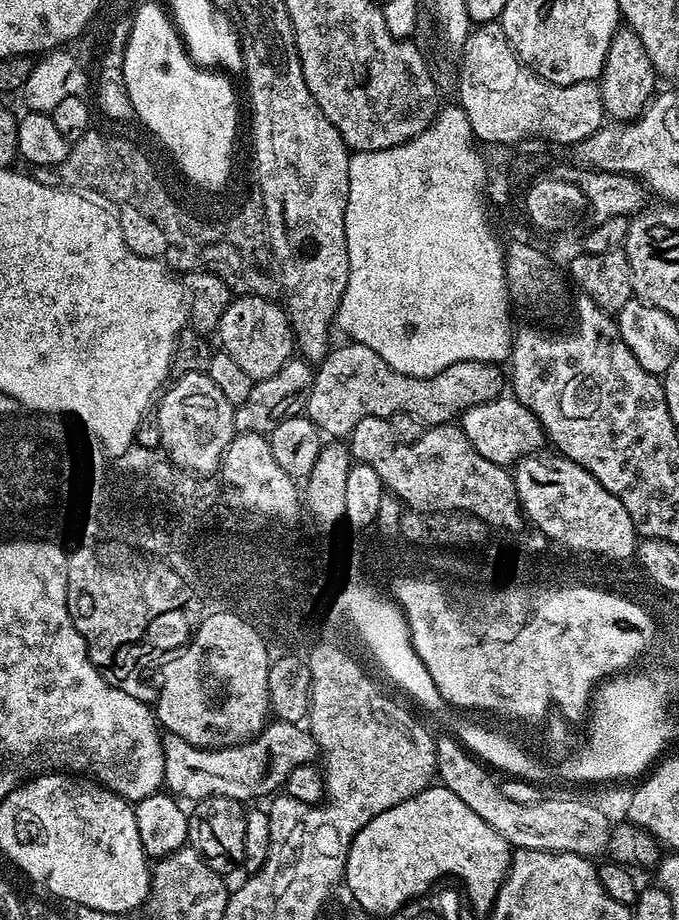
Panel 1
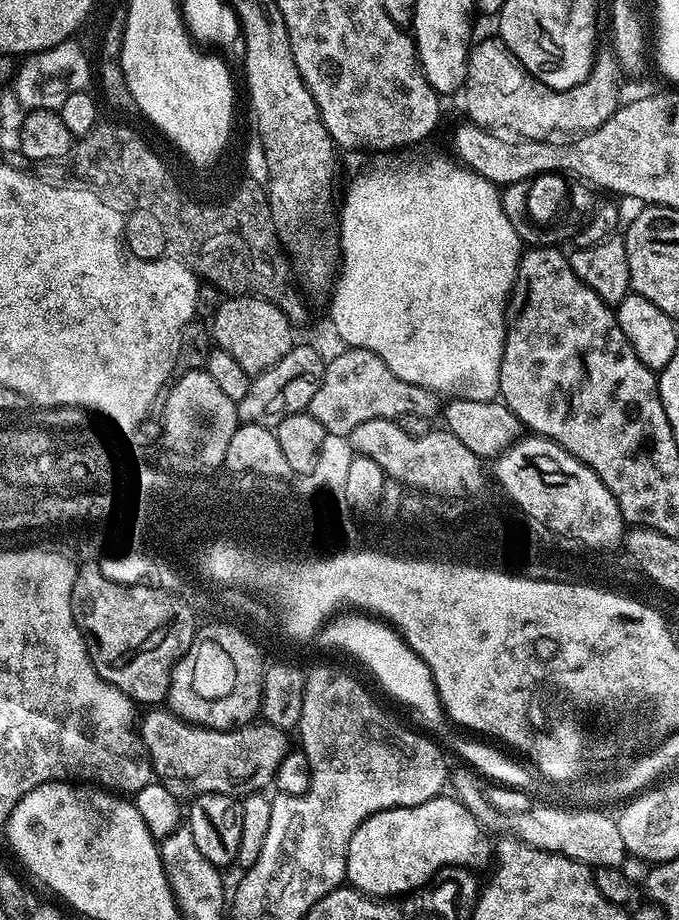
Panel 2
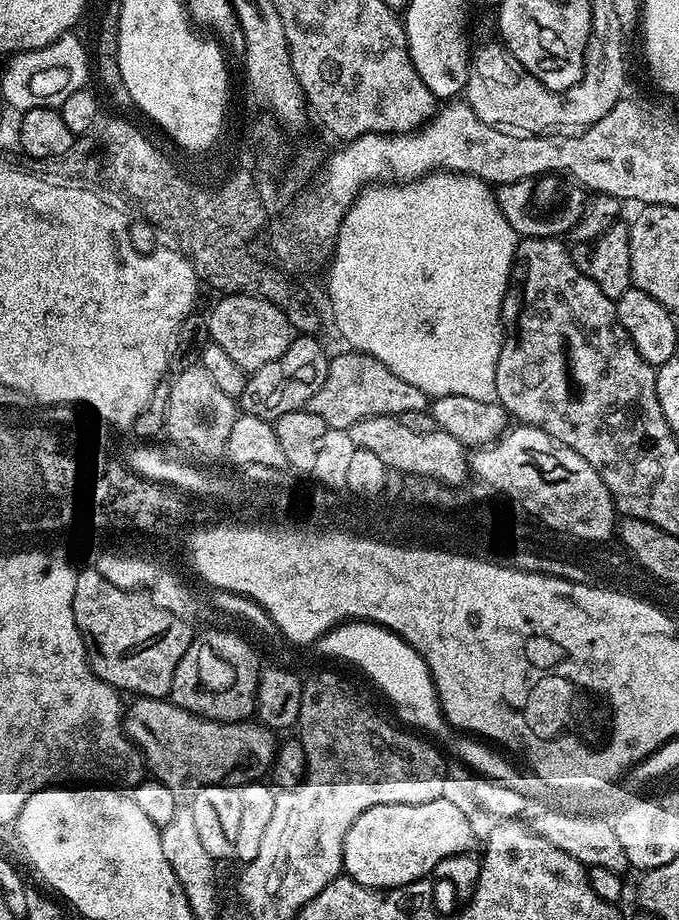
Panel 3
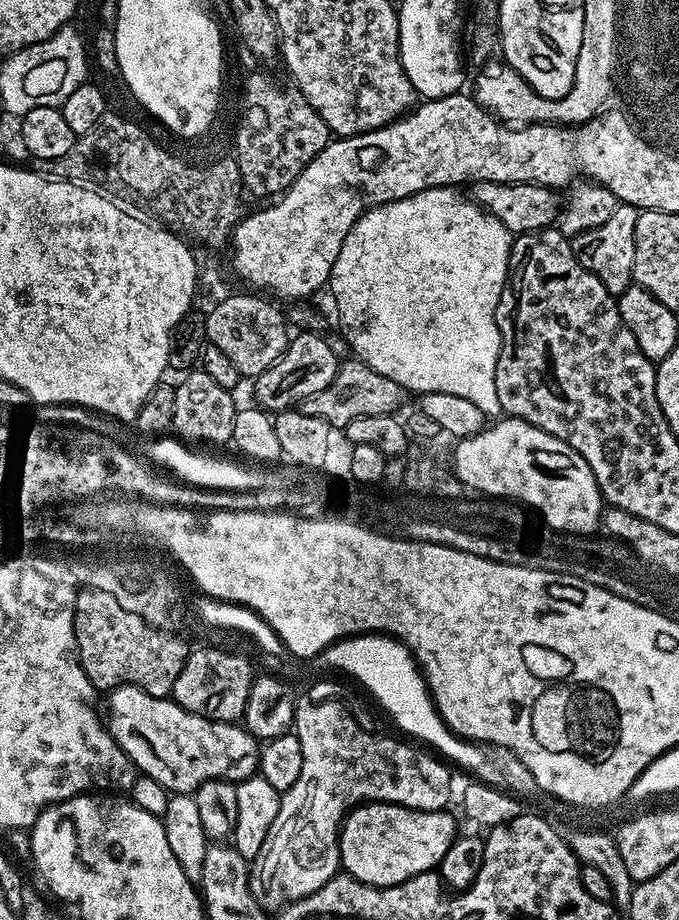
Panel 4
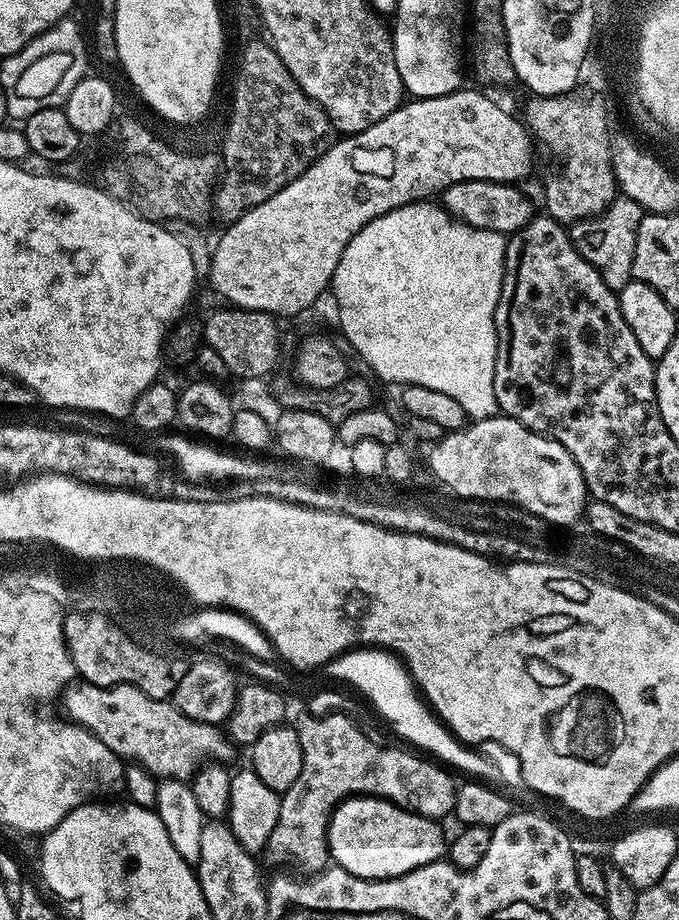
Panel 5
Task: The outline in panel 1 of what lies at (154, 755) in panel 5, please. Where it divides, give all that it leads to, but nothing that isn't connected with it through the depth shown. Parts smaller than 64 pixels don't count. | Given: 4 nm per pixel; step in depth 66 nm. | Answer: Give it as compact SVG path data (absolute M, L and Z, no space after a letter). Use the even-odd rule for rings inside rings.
M278 719L269 722L254 739L229 748L199 748L186 742L186 738L171 734L165 735L162 743L163 787L171 795L185 801L188 799L188 802L211 796L225 796L241 802L256 802L259 796L271 797L277 790L283 789L284 783L290 778L290 770L311 764L318 756L316 743L307 727Z

